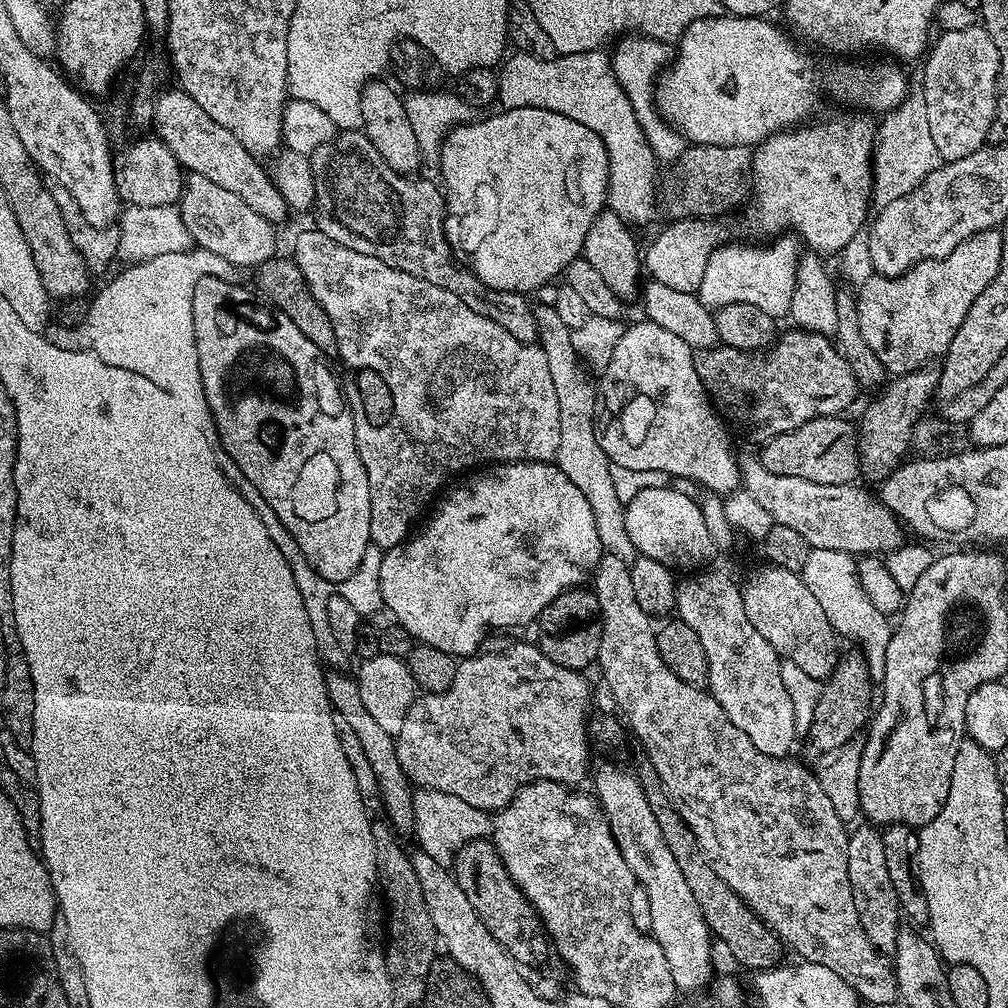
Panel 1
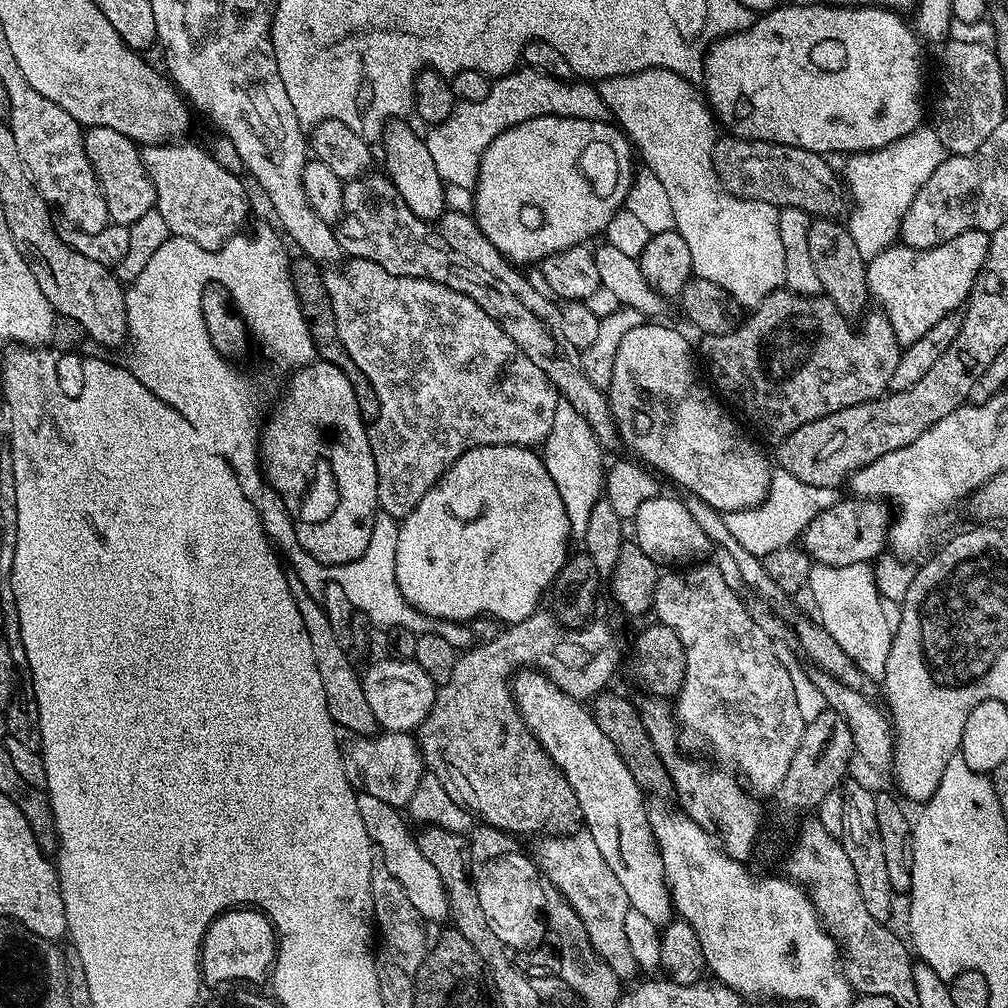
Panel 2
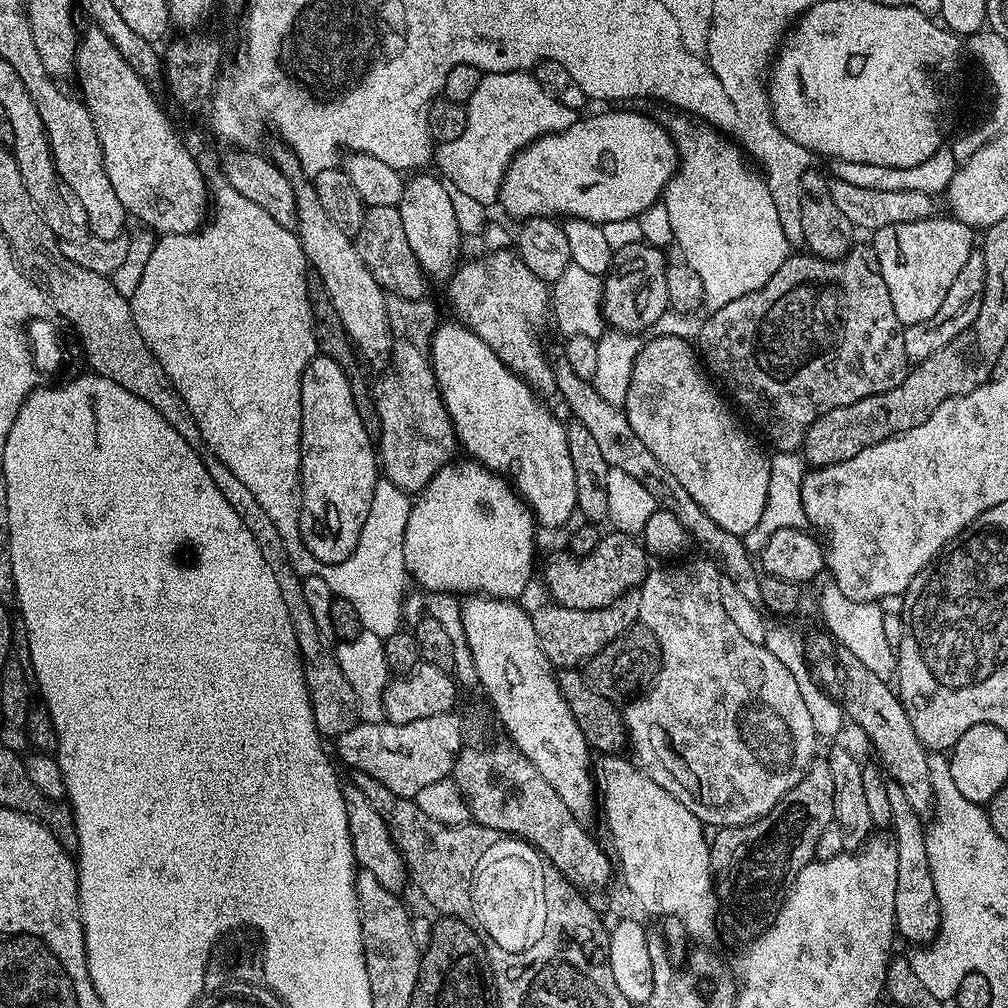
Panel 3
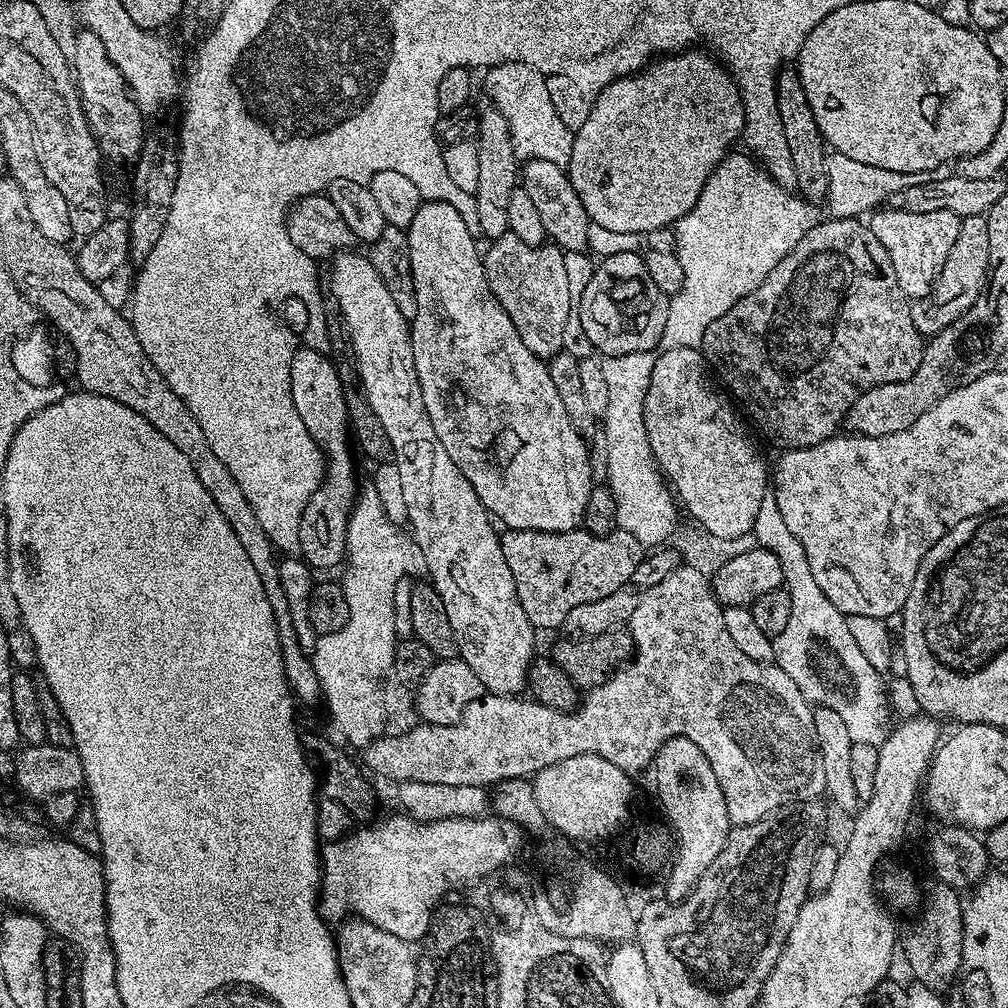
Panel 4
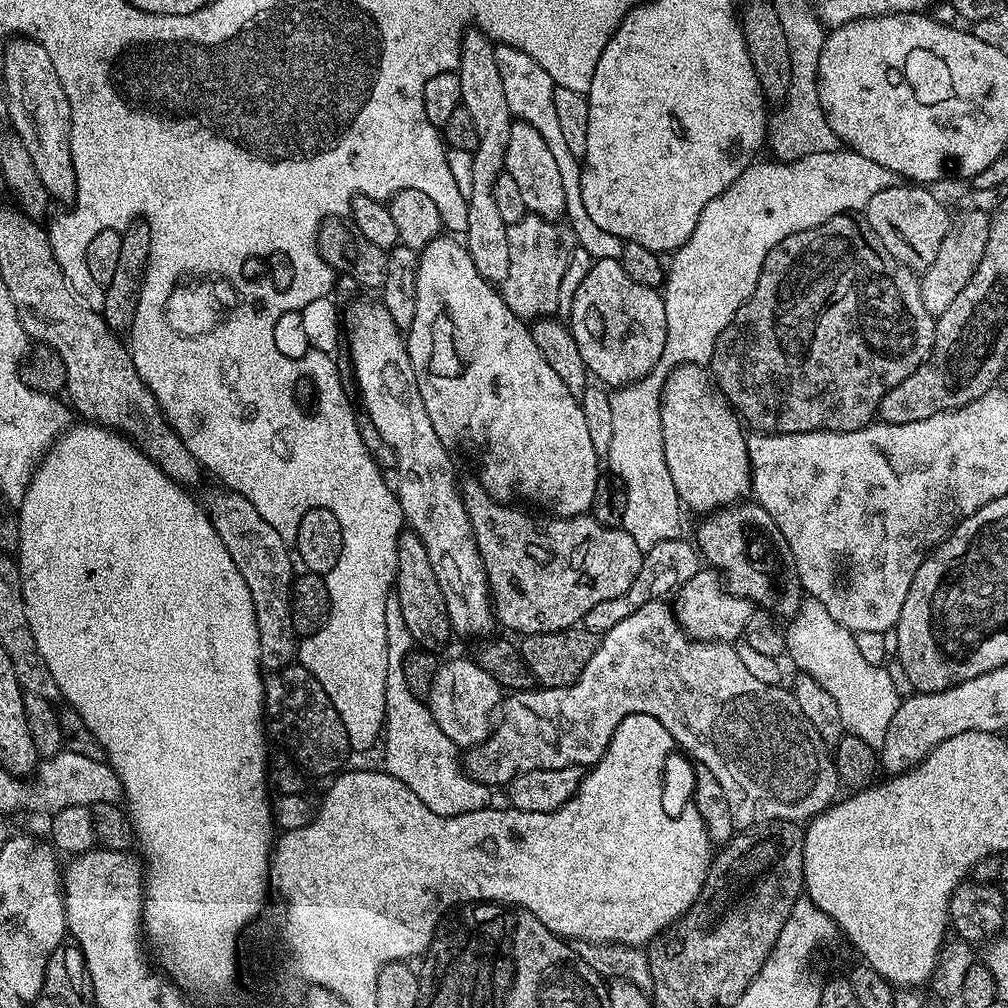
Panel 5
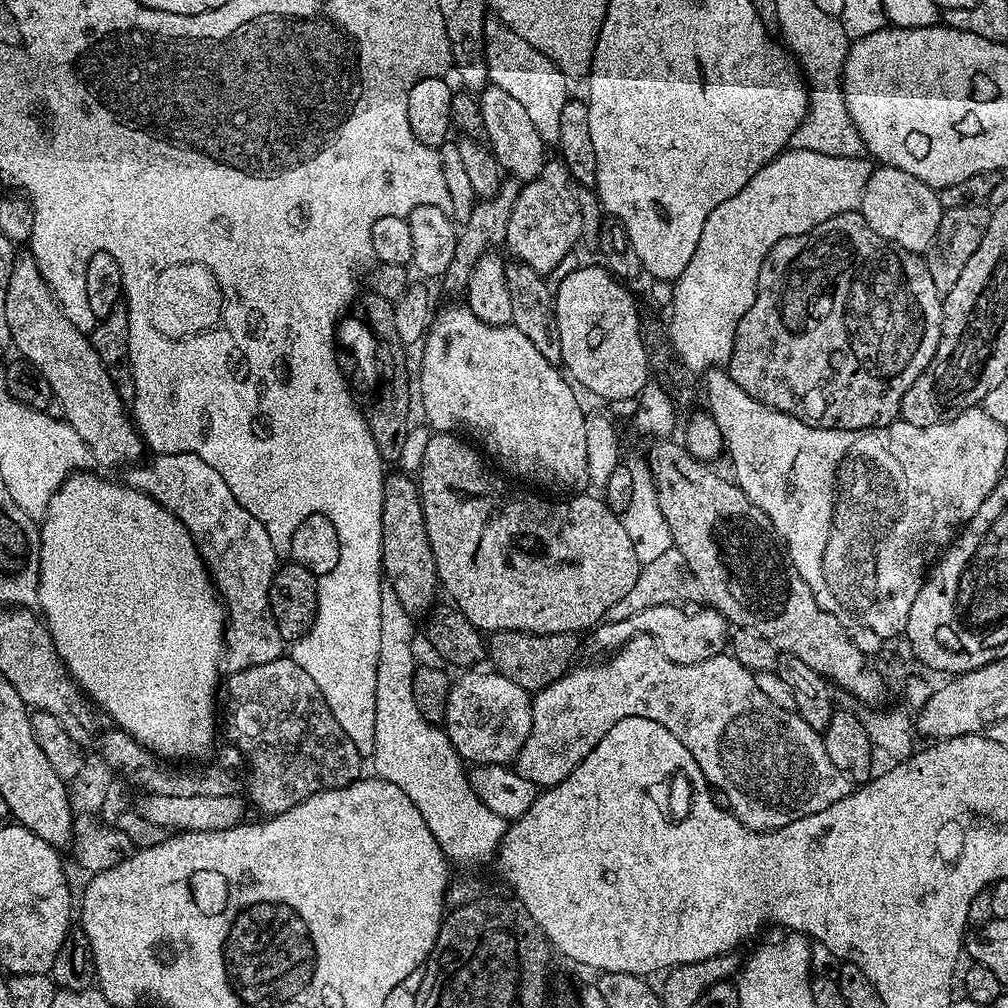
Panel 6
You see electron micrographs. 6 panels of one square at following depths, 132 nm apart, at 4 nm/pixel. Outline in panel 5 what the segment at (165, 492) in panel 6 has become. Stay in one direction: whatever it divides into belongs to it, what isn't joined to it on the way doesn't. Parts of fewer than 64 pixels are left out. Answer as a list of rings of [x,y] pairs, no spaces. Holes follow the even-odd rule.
[[[231,490],[219,491],[203,497],[204,510],[211,515],[214,530],[218,530],[218,538],[222,538],[222,546],[230,550],[230,558],[234,558],[238,574],[242,574],[242,578],[246,578],[246,586],[250,586],[250,598],[254,600],[258,622],[261,669],[277,672],[293,663],[298,656],[298,637],[292,625],[294,556],[282,534],[278,534],[278,530],[274,530],[274,526],[270,526],[270,522],[266,522],[266,518],[262,518],[262,514],[242,498],[242,494]]]

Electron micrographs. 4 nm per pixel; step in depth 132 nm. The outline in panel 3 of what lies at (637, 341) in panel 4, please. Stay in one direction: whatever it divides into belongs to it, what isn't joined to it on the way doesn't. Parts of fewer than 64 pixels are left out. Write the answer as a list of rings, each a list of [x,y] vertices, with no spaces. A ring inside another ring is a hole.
[[[635,242],[636,244],[624,244],[617,247],[612,254],[612,263],[603,277],[604,301],[603,316],[605,321],[617,332],[629,332],[631,334],[644,334],[651,329],[654,322],[664,320],[669,311],[668,291],[666,290],[666,274],[669,261],[664,260],[665,253],[652,244]]]

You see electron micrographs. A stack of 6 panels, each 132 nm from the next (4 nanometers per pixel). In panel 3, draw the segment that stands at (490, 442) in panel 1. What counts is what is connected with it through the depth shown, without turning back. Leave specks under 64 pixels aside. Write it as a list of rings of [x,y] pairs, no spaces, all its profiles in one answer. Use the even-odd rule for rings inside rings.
[[[515,251],[488,252],[486,258],[489,264],[483,264],[480,260],[474,261],[473,264],[461,263],[456,275],[447,285],[448,300],[456,311],[455,319],[463,327],[478,334],[478,338],[482,338],[482,342],[486,342],[486,346],[490,346],[494,354],[498,354],[498,358],[510,371],[521,376],[532,387],[533,392],[548,398],[548,395],[556,392],[556,370],[553,361],[548,361],[548,356],[544,353],[531,322],[528,321],[534,319],[543,308],[545,310],[546,285],[538,278],[538,274],[534,274],[534,270],[530,270],[519,260]],[[401,296],[388,300],[392,373],[374,384],[376,409],[380,415],[378,464],[383,479],[407,494],[423,492],[430,478],[434,478],[438,469],[458,452],[456,428],[440,396],[432,369],[432,335],[436,333],[438,319],[430,301],[428,298],[407,300]]]

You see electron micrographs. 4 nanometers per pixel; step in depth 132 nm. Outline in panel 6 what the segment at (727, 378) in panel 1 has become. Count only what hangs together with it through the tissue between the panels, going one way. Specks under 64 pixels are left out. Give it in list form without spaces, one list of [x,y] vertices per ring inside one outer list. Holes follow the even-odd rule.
[[[860,211],[843,212],[809,232],[797,232],[795,236],[782,238],[766,254],[762,262],[762,270],[758,270],[758,290],[754,298],[754,306],[746,310],[742,322],[738,322],[738,330],[734,334],[734,350],[730,354],[726,371],[750,398],[769,404],[782,414],[790,414],[798,418],[798,422],[806,422],[811,428],[833,428],[834,430],[866,430],[867,428],[884,428],[896,423],[900,415],[902,398],[906,398],[906,390],[914,386],[914,382],[926,370],[926,366],[934,358],[934,350],[938,350],[940,327],[942,326],[942,294],[938,286],[934,286],[934,278],[930,278],[925,257],[907,252],[891,244],[886,238],[874,234],[870,230],[870,222]]]

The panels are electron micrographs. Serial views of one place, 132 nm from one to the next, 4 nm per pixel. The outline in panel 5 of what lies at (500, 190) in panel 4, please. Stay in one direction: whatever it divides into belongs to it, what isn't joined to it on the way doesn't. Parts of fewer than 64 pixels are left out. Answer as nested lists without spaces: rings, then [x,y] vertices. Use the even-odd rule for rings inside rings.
[[[475,26],[469,27],[465,32],[468,33],[458,40],[458,71],[462,82],[460,102],[463,108],[470,110],[470,119],[478,129],[478,146],[470,154],[472,181],[466,193],[468,217],[462,240],[470,258],[474,258],[478,274],[482,274],[482,278],[489,284],[500,286],[506,278],[506,270],[510,270],[510,238],[509,224],[502,222],[502,214],[494,202],[494,182],[498,174],[504,171],[506,142],[510,138],[510,126],[514,123],[514,117],[502,90],[502,74],[498,74],[496,44]]]

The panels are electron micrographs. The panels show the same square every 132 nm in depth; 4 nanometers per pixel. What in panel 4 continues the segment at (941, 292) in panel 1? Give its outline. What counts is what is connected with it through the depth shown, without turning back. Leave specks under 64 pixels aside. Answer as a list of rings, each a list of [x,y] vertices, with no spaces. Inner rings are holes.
[[[884,206],[871,213],[867,221],[868,229],[874,234],[874,238],[878,238],[878,242],[882,242],[882,246],[886,246],[886,254],[890,254],[890,262],[894,262],[894,275],[898,277],[898,286],[909,301],[922,300],[932,292],[932,287],[940,277],[942,266],[950,254],[950,246],[954,246],[954,238],[958,238],[960,222],[961,217],[950,214],[950,210],[910,214],[910,210]]]

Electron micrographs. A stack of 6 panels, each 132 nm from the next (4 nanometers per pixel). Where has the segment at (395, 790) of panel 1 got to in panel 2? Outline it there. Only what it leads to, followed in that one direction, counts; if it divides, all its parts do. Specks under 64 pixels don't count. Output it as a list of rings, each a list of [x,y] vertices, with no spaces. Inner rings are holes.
[[[296,574],[289,575],[290,594],[294,594],[294,602],[298,602],[298,614],[302,614],[302,622],[306,622],[306,634],[310,634],[310,647],[314,649],[314,662],[318,662],[318,674],[322,674],[322,690],[326,690],[326,706],[330,710],[333,724],[345,733],[354,736],[375,736],[378,725],[370,705],[366,702],[366,690],[361,673],[356,672],[352,660],[348,657],[349,649],[334,634],[334,626],[330,626],[330,618],[326,618],[323,603],[308,593],[306,585]]]

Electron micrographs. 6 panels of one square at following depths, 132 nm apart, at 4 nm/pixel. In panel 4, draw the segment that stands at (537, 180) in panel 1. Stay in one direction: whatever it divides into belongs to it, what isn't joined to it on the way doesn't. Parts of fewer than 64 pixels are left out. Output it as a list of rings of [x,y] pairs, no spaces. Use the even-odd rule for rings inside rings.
[[[685,50],[679,54],[653,59],[631,76],[610,82],[610,86],[606,86],[606,90],[599,92],[591,101],[590,118],[586,118],[586,123],[571,137],[572,153],[568,156],[568,164],[566,163],[568,177],[574,190],[578,190],[578,198],[582,198],[582,206],[586,206],[589,221],[605,233],[617,232],[620,236],[632,236],[635,232],[647,234],[659,228],[672,228],[676,221],[691,210],[694,202],[698,202],[698,194],[702,194],[702,186],[706,186],[712,171],[733,151],[732,143],[741,139],[744,130],[744,99],[740,96],[740,88],[727,67],[715,55],[700,51],[704,50]]]

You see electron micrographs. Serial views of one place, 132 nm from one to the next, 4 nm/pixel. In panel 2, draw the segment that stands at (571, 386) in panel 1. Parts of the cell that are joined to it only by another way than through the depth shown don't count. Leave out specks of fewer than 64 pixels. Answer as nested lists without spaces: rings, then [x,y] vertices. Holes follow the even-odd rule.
[[[561,398],[558,410],[554,410],[554,426],[550,426],[550,434],[544,439],[542,455],[546,470],[550,470],[550,478],[554,478],[554,486],[558,486],[562,506],[566,508],[569,533],[583,534],[590,522],[590,513],[604,496],[606,452],[594,430],[590,430],[590,422],[586,422],[586,418],[582,418],[568,400]]]

